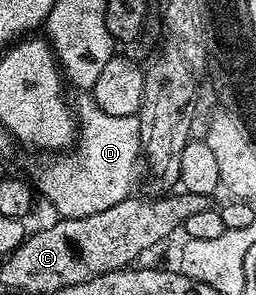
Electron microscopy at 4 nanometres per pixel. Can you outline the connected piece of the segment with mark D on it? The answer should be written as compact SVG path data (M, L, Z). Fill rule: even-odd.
M89 91L78 92L76 96L75 116L79 122L79 140L75 145L77 154L74 157L59 157L63 155L33 157L29 161L30 175L28 174L28 176L31 178L36 192L38 194L41 192L53 204L53 209L57 212L56 216L61 219L95 215L101 209L106 209L123 199L134 196L136 189L133 188L140 183L141 173L143 177L143 146L137 116L107 115L107 111L98 107L96 96Z

